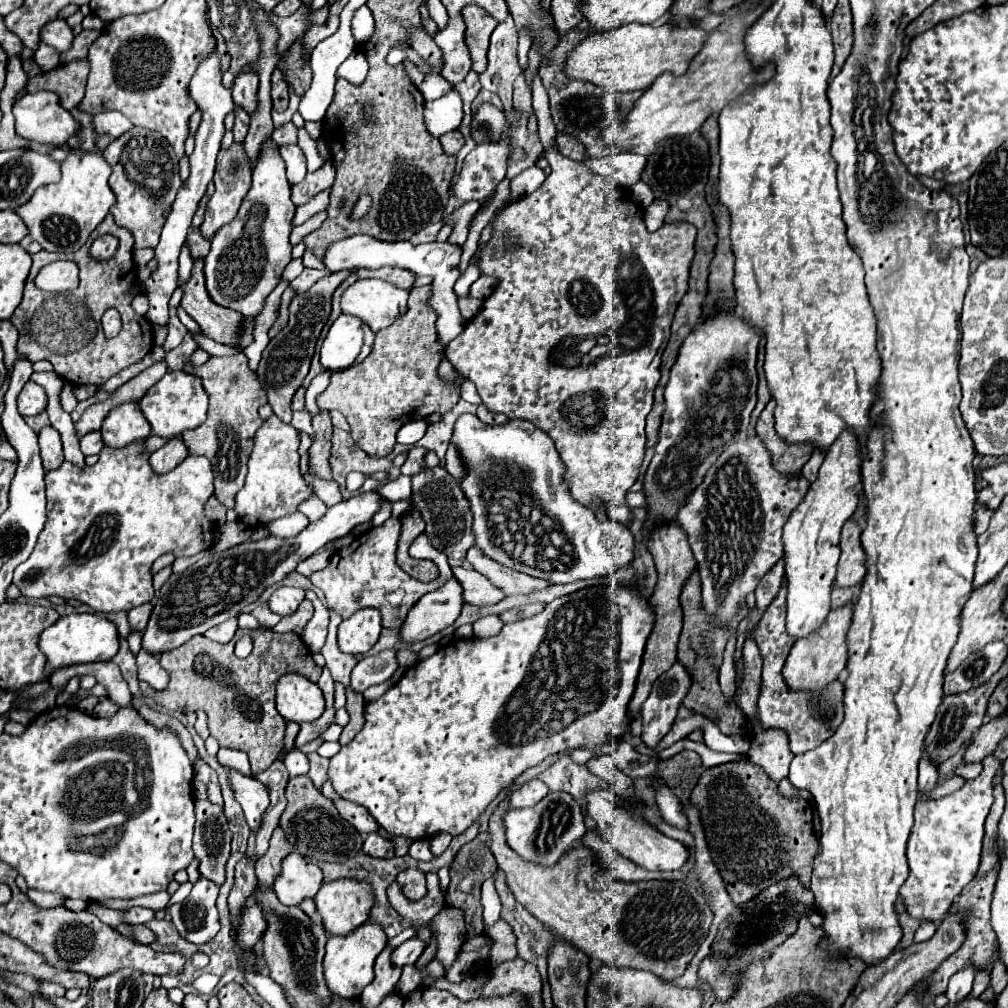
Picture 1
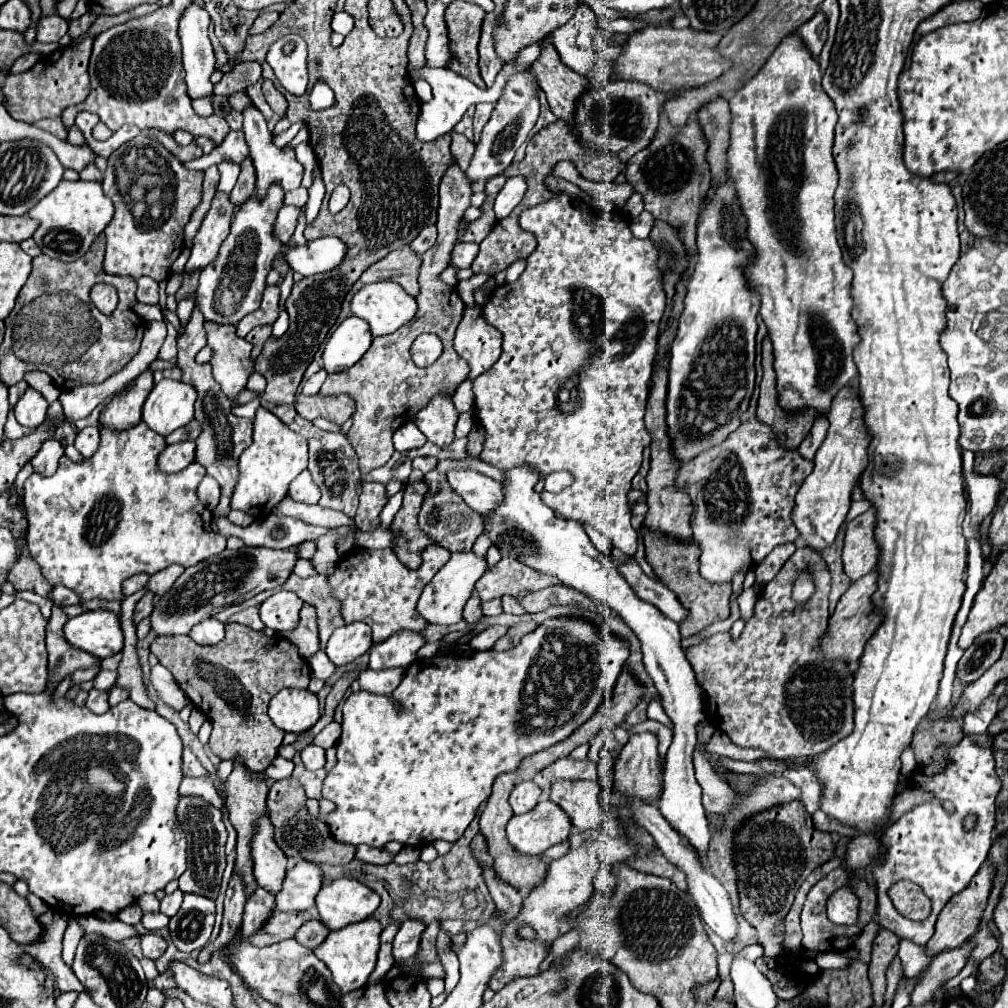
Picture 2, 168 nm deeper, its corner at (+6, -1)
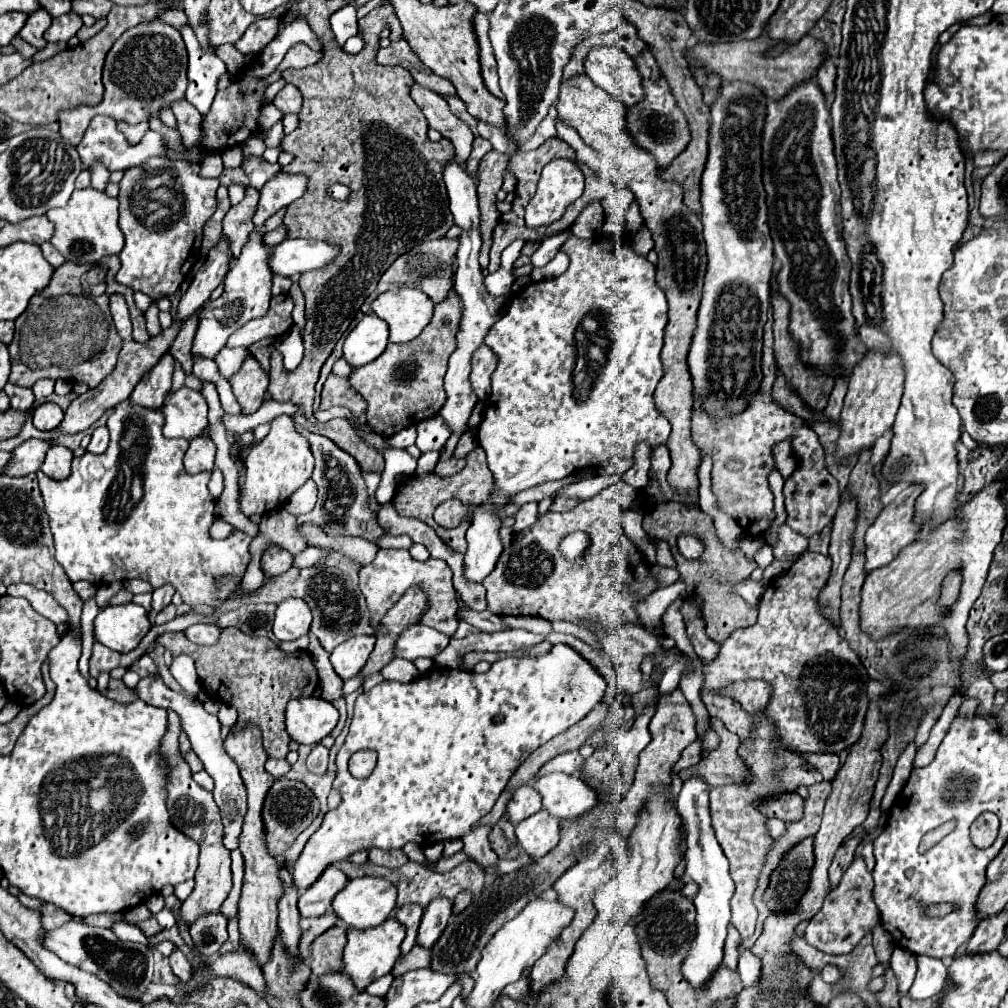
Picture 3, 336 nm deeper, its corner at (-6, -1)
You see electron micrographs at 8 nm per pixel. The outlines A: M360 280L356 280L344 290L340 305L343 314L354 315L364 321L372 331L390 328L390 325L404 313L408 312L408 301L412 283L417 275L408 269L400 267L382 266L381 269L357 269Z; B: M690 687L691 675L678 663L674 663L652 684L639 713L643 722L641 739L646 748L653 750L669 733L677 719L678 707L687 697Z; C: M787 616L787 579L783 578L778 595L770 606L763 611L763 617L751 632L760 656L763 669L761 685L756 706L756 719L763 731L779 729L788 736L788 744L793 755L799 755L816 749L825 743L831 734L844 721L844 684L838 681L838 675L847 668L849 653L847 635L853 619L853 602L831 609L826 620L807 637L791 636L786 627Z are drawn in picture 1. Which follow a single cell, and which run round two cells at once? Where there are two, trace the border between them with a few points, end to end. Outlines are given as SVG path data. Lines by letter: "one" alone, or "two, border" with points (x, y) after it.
A: two, border (360, 280), (362, 278), (379, 278), (408, 290)
B: one
C: two, border (797, 638), (783, 664), (785, 683), (794, 690), (811, 691), (837, 679)

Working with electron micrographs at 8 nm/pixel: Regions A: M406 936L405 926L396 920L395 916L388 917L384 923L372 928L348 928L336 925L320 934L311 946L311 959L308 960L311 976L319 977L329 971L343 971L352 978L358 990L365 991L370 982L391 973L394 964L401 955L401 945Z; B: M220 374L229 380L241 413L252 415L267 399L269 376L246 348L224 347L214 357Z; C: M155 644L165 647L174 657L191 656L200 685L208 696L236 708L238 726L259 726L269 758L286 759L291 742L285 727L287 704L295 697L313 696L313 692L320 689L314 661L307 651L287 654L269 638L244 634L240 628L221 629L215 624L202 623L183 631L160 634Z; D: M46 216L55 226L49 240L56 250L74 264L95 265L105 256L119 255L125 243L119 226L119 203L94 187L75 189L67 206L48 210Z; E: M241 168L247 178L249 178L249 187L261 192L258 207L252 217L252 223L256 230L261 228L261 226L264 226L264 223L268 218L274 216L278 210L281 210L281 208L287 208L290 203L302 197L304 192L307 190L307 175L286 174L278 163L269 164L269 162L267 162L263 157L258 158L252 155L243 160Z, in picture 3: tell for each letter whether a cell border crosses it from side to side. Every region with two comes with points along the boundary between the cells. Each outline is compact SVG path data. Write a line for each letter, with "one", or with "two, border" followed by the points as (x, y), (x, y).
A: two, border (347, 929), (346, 942), (342, 950), (343, 970)
B: two, border (249, 355), (240, 367), (228, 379)
C: two, border (221, 629), (217, 640), (209, 645), (195, 643), (183, 633), (183, 630)
D: one
E: two, border (281, 170), (261, 188), (261, 191)

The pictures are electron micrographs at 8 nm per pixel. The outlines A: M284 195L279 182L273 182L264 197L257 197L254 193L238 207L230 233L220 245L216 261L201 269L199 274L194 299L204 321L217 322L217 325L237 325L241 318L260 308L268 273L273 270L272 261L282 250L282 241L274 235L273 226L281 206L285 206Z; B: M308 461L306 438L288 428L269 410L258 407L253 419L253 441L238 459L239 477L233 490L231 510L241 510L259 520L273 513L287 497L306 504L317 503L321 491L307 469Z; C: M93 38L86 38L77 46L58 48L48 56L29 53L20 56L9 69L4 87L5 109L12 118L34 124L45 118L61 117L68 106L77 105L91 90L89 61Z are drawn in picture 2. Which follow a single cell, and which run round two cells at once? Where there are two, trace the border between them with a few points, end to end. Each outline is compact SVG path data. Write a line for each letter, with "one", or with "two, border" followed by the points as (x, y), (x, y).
A: one
B: two, border (306, 469), (289, 484), (287, 496)
C: two, border (41, 56), (26, 71), (9, 73)

